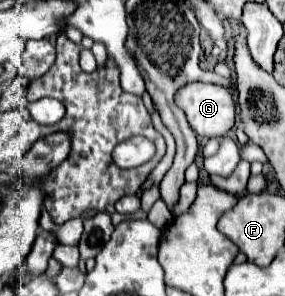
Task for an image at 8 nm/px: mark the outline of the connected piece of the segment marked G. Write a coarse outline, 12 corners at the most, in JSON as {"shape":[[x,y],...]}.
{"shape":[[218,84],[176,92],[192,130],[224,136],[236,122],[234,96]]}

